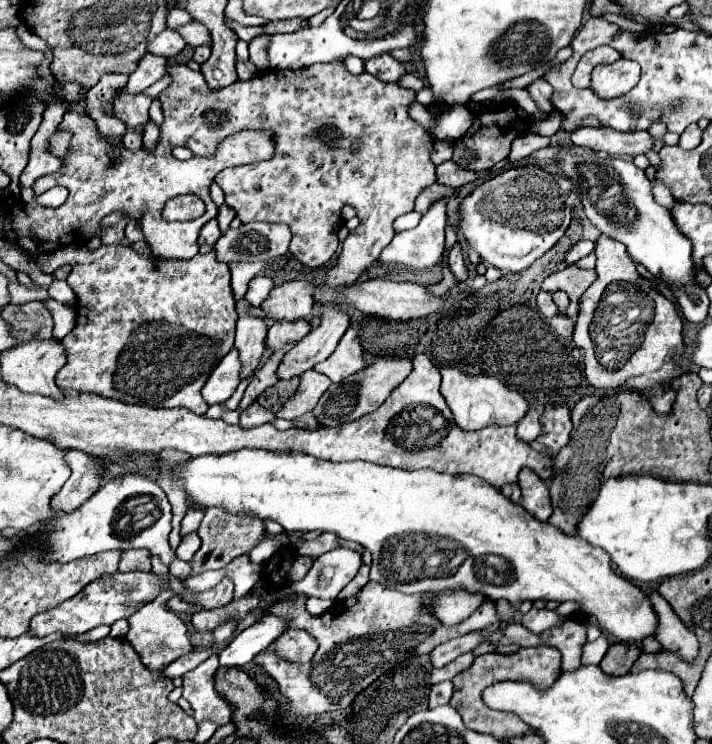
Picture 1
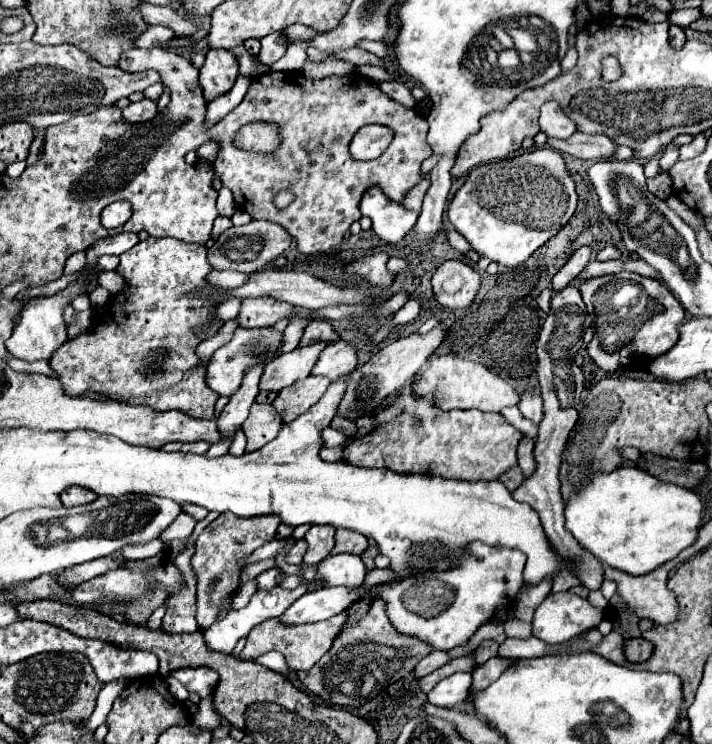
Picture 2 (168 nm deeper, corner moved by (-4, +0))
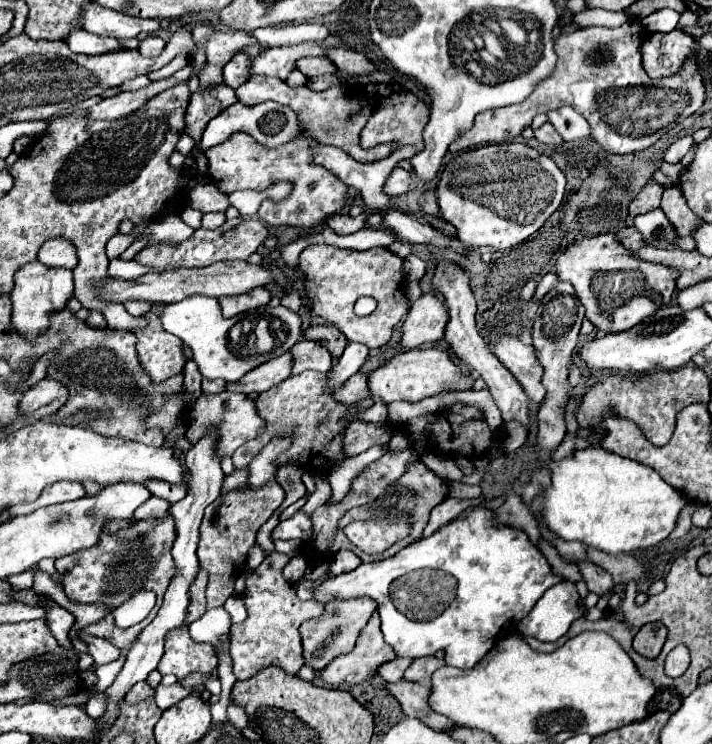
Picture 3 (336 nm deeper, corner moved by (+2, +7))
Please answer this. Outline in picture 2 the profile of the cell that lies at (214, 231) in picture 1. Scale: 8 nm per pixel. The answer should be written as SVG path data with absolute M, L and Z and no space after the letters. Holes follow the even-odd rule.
M218 216L216 220L214 220L214 228L212 228L212 240L218 240L218 236L224 232L224 230L228 230L232 226L232 220L230 218L226 218L226 216Z

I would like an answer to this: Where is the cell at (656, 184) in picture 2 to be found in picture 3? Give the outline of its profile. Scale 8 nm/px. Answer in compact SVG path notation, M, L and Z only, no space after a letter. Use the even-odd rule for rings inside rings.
M654 179L648 181L648 185L634 197L634 201L630 203L630 219L634 219L640 213L648 213L652 209L658 209L660 205L660 197L662 197L662 185L656 183Z

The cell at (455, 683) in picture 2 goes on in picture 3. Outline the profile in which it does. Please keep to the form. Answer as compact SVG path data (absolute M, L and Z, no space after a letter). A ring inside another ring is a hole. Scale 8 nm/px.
M476 507L466 517L456 519L456 521L440 527L434 535L424 537L424 539L408 545L406 549L402 549L394 557L384 559L384 561L376 561L376 563L362 563L358 569L354 569L350 573L330 577L328 581L314 587L312 591L314 591L314 599L320 603L328 603L330 597L350 599L350 597L368 595L368 597L378 601L378 613L382 617L384 639L388 645L392 645L392 649L400 657L416 659L422 655L434 655L436 651L444 651L448 665L458 667L458 669L470 669L496 645L496 641L500 641L506 635L506 627L508 627L508 633L512 633L516 623L532 611L532 607L544 595L544 591L562 583L562 581L564 579L560 575L552 573L550 563L546 561L542 551L528 539L528 535L524 531L500 525L500 523L496 523L492 509ZM424 567L426 569L440 569L440 571L456 577L456 581L458 581L456 599L446 607L446 611L438 613L438 617L432 617L428 621L412 621L404 613L400 613L396 609L396 605L392 603L390 583L394 579L414 571L414 569L424 569Z

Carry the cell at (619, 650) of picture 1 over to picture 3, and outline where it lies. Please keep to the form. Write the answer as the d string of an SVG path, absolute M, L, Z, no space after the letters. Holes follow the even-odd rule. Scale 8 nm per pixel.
M648 623L634 637L634 649L646 659L656 659L660 655L668 633L666 627L660 627L658 633L654 633L652 629L654 629L654 623Z

